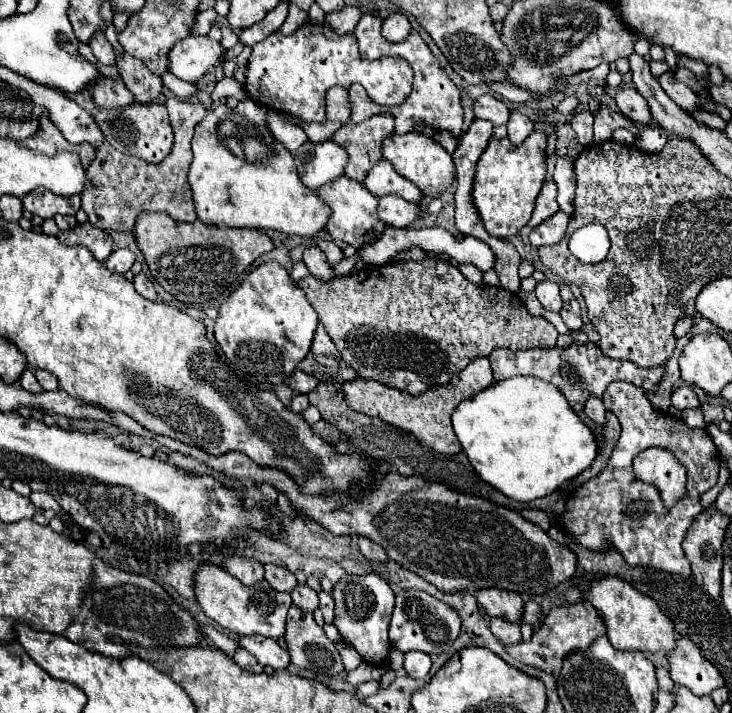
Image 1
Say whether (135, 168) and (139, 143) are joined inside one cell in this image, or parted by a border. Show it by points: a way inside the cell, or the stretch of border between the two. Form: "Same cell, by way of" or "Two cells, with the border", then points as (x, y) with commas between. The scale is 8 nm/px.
Two cells, with the border (111, 145), (113, 147), (116, 147), (117, 151), (120, 151), (125, 155), (132, 155), (133, 157), (144, 159), (147, 163), (160, 163), (165, 157)

